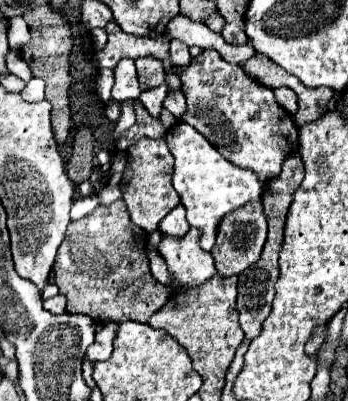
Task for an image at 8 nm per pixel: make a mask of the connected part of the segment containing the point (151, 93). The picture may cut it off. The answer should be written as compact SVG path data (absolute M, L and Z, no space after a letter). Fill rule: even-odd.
M163 84L163 86L157 86L157 88L151 88L151 90L145 90L145 92L141 92L141 96L139 96L139 102L147 108L147 112L153 116L153 118L159 118L159 114L161 114L161 104L163 104L163 98L167 96L167 84Z

